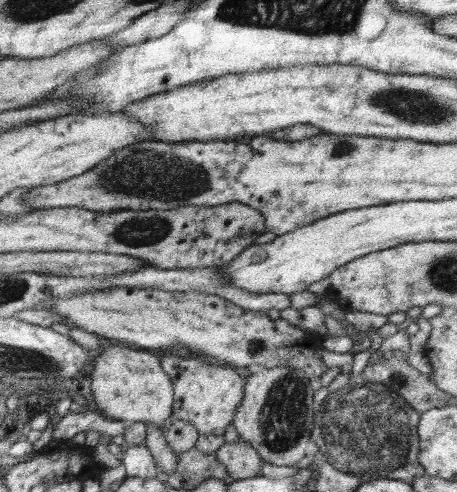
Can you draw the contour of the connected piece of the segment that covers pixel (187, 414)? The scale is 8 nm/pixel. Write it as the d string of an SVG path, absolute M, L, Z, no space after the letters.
M166 354L160 358L160 367L168 374L174 386L174 419L192 423L198 434L224 436L227 426L236 416L238 406L244 400L245 379L230 366L198 357L176 357Z

